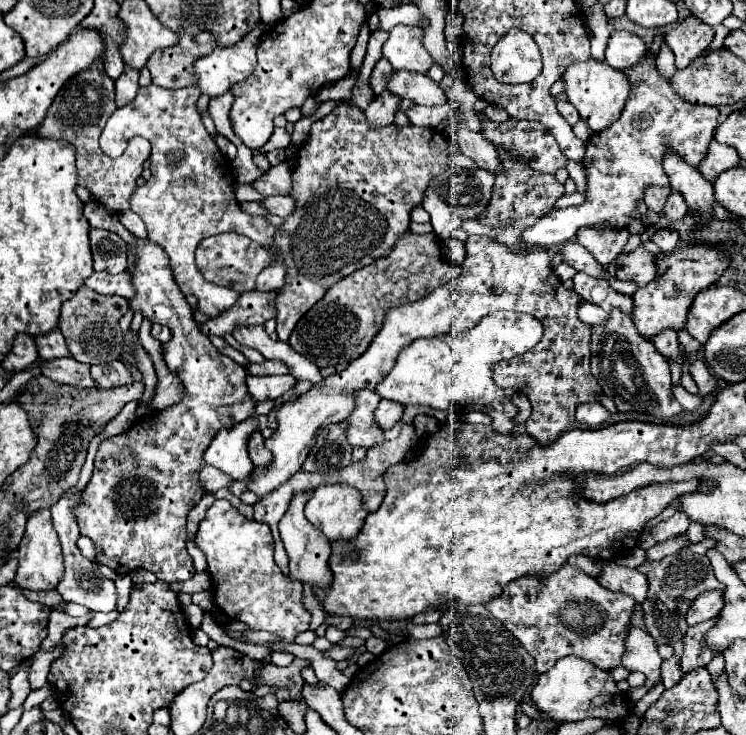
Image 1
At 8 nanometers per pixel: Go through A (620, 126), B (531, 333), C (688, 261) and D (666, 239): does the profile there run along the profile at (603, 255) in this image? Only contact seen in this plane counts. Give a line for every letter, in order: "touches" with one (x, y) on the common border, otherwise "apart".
A: touches (589, 225)
B: apart
C: apart
D: apart

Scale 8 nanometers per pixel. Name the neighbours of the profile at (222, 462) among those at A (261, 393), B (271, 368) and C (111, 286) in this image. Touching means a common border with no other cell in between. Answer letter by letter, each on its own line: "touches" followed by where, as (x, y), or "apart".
A: apart
B: apart
C: apart

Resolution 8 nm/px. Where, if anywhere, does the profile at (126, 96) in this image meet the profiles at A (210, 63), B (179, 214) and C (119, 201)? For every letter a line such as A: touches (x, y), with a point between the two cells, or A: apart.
A: apart
B: touches (132, 101)
C: touches (114, 95)

